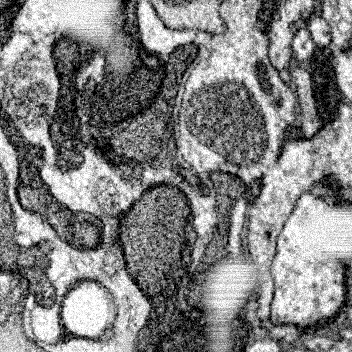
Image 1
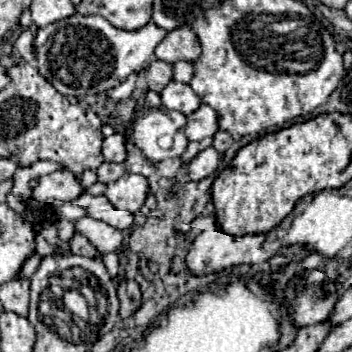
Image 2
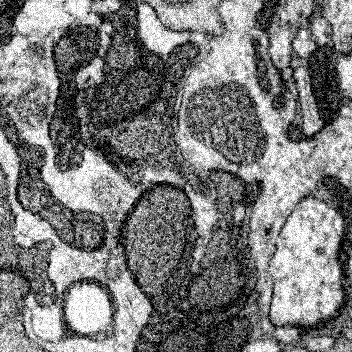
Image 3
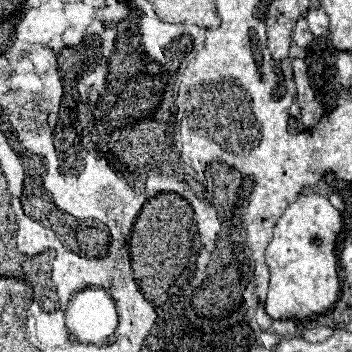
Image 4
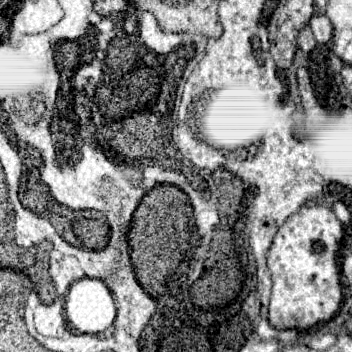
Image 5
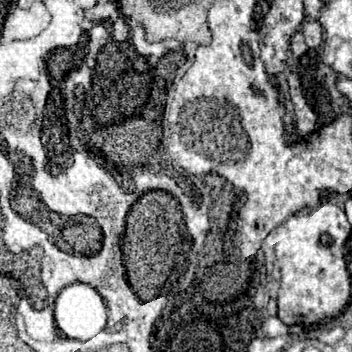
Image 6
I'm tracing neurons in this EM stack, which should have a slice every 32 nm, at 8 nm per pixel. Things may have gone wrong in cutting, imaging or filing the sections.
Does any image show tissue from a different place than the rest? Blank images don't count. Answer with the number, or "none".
2

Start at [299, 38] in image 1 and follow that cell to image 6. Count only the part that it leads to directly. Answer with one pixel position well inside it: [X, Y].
[298, 45]

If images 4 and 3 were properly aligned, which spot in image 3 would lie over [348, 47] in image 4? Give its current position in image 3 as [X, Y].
[351, 55]

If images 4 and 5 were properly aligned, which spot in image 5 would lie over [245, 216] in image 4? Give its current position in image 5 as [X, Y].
[248, 224]

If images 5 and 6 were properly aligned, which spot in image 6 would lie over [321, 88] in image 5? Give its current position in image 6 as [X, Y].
[312, 94]

